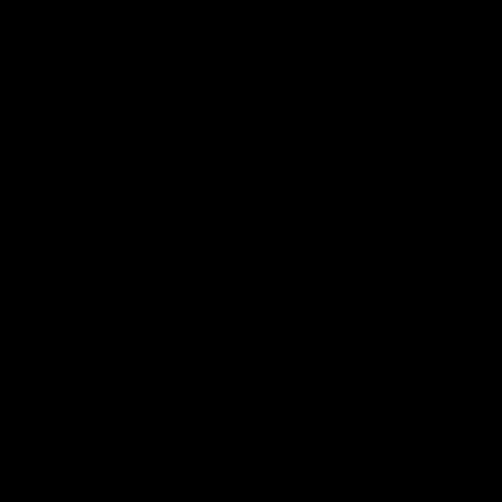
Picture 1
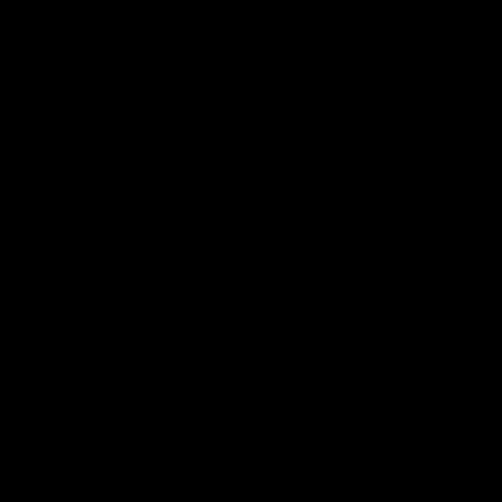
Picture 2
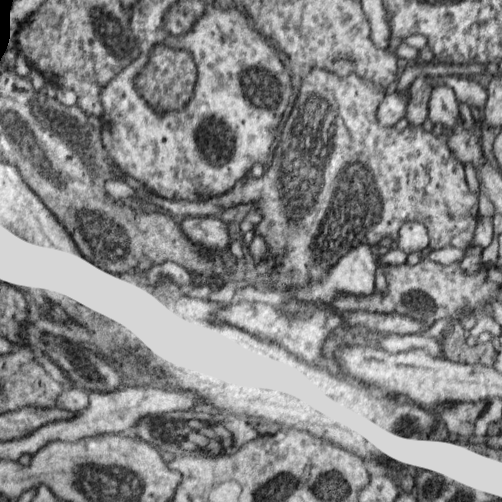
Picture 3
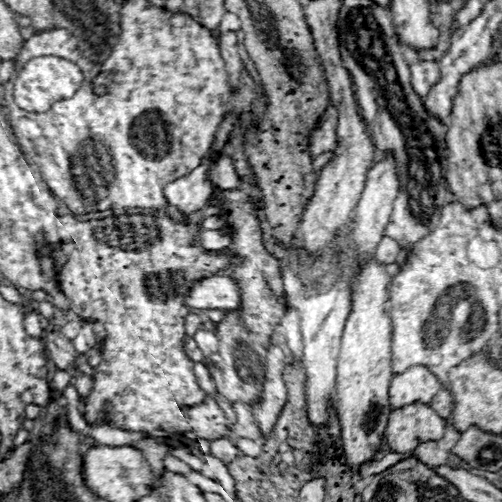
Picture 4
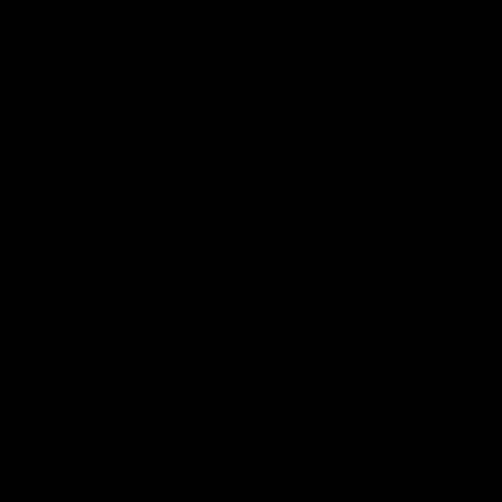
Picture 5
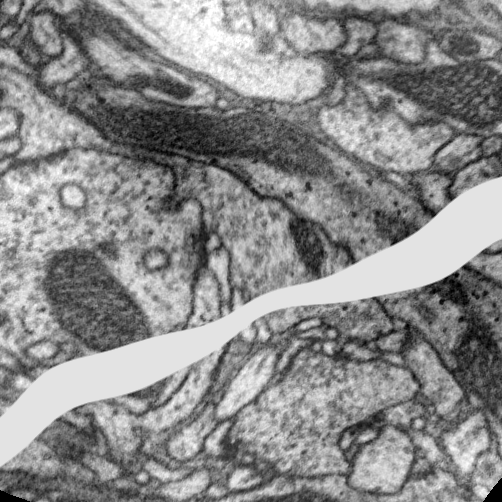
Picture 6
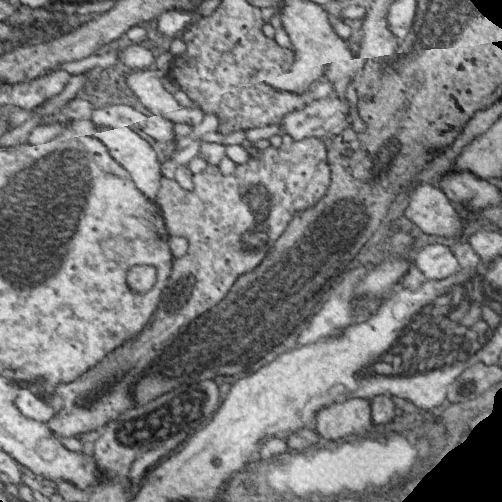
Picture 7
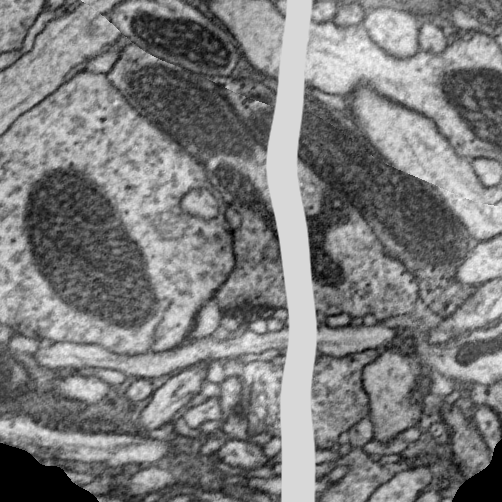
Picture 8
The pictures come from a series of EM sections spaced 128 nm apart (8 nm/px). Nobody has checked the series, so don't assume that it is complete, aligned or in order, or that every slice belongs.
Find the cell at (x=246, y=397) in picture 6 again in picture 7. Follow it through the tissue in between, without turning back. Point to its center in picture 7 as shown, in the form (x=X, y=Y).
(x=149, y=86)

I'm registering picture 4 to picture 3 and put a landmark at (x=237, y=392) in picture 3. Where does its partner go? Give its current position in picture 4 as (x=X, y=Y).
(x=361, y=234)

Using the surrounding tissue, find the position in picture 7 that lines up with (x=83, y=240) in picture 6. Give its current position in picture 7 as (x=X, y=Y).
(x=50, y=274)

